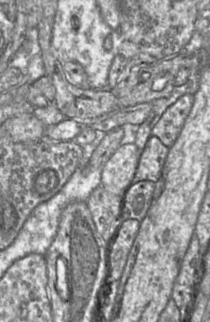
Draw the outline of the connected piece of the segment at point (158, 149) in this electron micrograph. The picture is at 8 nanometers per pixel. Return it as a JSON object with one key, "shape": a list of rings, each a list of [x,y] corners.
{"shape":[[[151,135],[141,153],[132,184],[139,181],[151,181],[156,183],[162,172],[169,148]]]}

